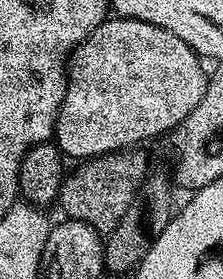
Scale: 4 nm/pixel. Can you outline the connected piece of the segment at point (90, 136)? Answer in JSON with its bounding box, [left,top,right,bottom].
[55,16,207,159]

